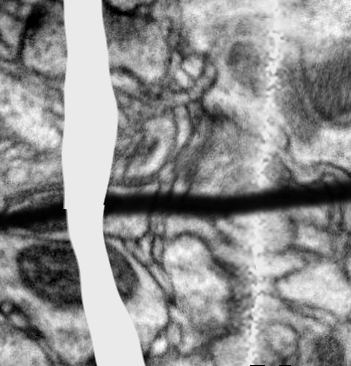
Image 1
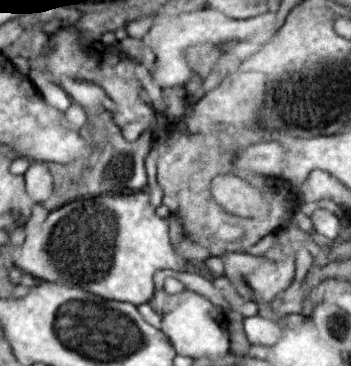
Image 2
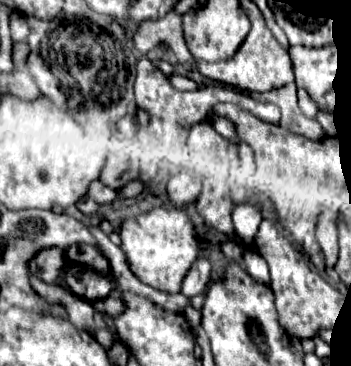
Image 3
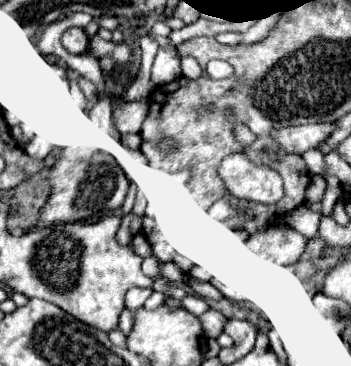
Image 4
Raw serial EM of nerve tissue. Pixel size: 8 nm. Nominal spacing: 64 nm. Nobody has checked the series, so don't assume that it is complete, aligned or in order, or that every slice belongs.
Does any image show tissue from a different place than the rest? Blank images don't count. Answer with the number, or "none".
3

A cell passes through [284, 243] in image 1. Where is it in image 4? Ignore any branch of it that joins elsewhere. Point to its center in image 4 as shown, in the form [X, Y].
[269, 250]

